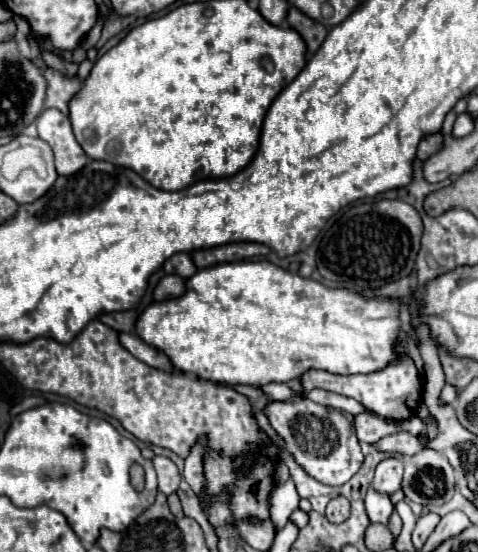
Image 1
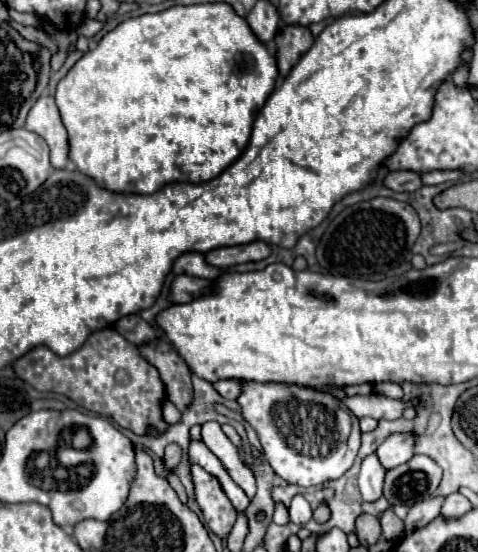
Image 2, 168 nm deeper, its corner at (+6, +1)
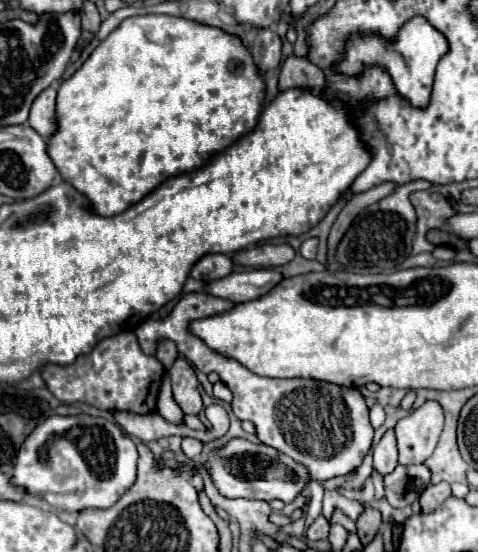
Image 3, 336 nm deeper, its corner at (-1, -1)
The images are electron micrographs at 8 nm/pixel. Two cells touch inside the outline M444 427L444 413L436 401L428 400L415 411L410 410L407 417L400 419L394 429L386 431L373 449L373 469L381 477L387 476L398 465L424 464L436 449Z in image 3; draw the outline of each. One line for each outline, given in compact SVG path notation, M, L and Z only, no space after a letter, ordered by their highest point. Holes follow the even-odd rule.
M428 400L394 427L398 465L424 464L436 449L444 427L444 413L436 401Z
M394 429L386 431L382 439L373 449L373 469L377 471L381 477L387 476L395 470L398 464L398 450Z

